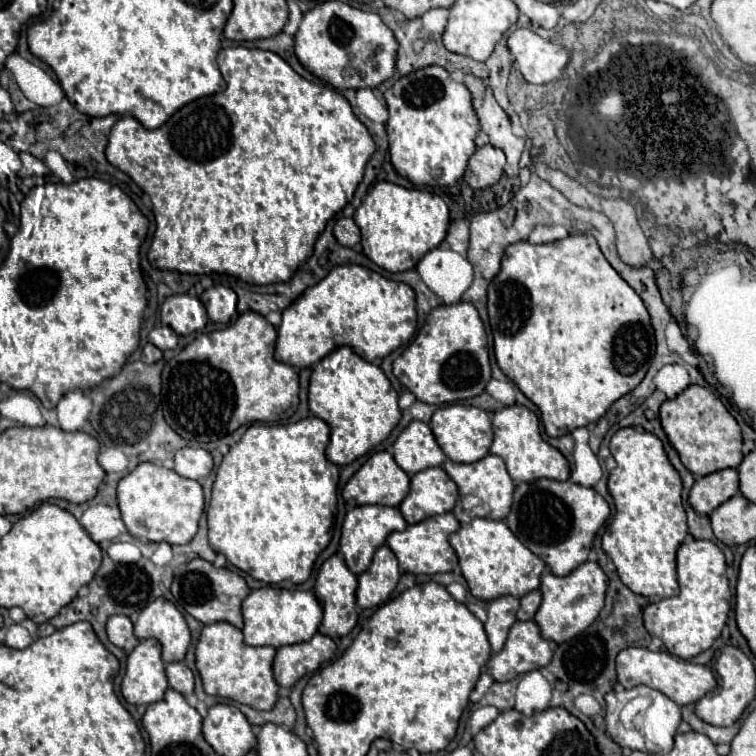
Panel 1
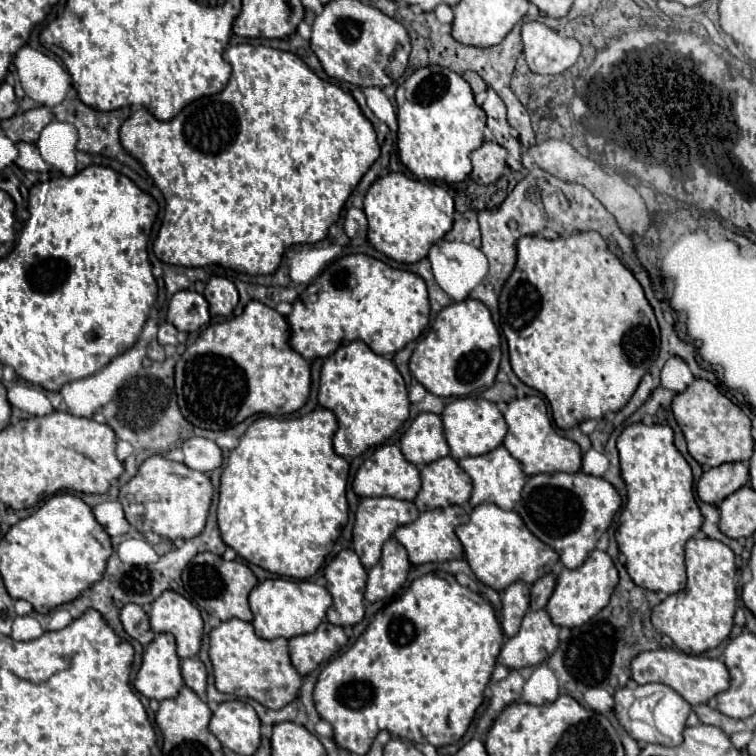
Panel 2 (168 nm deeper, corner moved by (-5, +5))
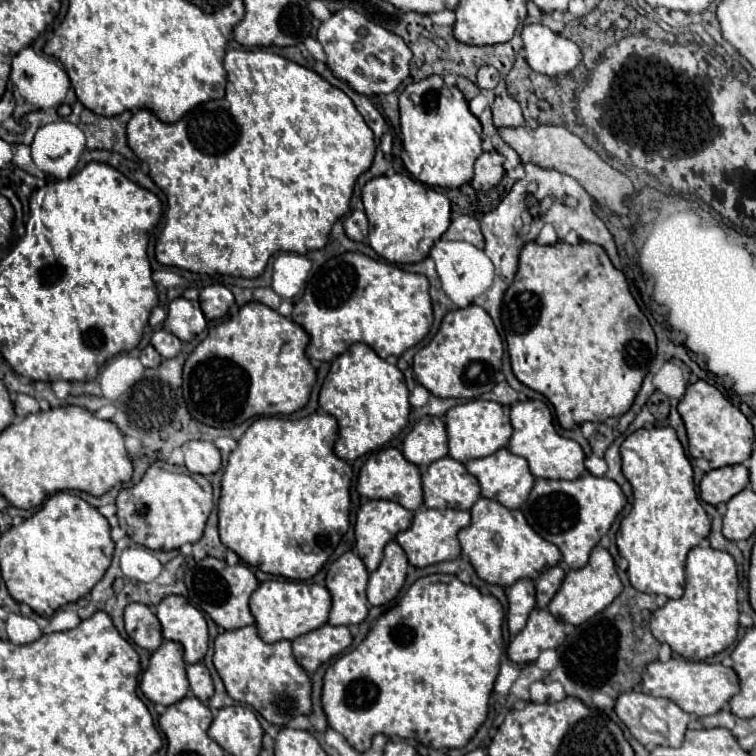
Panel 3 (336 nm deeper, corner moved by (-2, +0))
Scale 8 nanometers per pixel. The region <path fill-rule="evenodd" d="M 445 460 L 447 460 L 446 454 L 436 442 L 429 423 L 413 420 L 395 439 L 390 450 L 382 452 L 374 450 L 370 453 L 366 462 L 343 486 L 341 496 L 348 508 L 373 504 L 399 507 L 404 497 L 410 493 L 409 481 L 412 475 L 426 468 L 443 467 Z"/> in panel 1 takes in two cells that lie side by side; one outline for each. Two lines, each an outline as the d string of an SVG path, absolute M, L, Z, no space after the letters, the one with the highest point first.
M420 420L410 422L395 439L390 450L394 461L409 477L426 468L443 467L443 462L447 460L429 423Z
M374 450L361 468L343 486L341 496L346 501L348 508L373 504L399 507L404 497L410 493L409 481L411 477L394 461L392 450L382 452Z

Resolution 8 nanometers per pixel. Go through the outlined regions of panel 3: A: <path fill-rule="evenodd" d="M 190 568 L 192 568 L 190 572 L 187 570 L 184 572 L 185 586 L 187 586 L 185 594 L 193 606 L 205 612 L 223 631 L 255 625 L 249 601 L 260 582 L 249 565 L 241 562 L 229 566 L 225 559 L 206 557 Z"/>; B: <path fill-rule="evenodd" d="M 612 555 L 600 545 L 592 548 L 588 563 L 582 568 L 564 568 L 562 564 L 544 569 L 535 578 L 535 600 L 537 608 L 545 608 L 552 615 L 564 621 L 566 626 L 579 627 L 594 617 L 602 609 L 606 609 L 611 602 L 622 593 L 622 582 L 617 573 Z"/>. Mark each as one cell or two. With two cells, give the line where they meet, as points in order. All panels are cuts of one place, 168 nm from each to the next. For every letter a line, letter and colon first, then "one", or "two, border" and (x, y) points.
A: one
B: two, border (566, 568), (563, 580), (549, 600), (547, 608)

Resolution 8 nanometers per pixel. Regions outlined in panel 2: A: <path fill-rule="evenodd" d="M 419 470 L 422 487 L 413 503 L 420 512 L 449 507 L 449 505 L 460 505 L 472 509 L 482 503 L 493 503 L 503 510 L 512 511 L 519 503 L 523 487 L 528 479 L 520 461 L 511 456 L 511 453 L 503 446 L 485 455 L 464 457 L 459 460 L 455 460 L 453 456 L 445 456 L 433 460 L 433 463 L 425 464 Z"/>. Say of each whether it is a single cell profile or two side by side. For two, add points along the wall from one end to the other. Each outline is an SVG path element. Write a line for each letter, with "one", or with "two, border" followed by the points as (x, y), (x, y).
A: two, border (457, 460), (456, 463), (471, 481), (472, 488), (467, 506)

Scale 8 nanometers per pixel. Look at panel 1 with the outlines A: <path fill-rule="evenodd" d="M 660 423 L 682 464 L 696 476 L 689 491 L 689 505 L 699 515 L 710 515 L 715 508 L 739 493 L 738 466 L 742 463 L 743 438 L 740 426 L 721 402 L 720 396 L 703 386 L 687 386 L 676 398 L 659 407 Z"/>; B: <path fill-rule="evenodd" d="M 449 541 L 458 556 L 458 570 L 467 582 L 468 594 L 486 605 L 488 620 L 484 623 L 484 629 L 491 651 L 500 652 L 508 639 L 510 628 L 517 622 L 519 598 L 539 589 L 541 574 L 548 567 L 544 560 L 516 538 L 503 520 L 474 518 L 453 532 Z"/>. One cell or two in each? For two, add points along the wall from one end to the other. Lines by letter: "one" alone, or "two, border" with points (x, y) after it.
A: two, border (736, 469), (724, 467), (696, 477)
B: two, border (518, 599), (511, 594), (499, 595), (485, 604)

